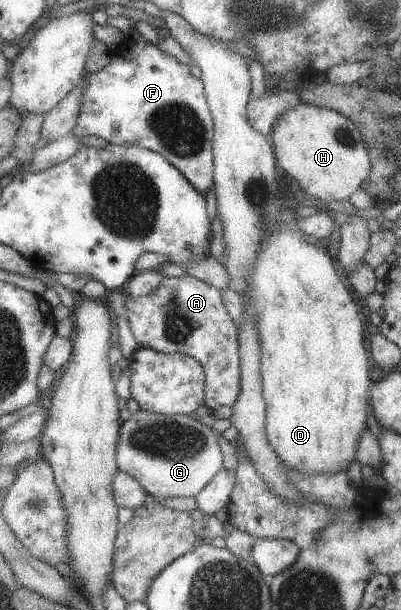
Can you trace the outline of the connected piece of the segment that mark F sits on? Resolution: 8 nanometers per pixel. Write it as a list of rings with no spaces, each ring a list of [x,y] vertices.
[[[139,38],[120,43],[110,61],[99,71],[84,73],[78,114],[70,133],[79,138],[99,137],[109,144],[137,146],[160,153],[202,196],[212,189],[212,115],[209,113],[202,81],[189,72],[189,66]]]

